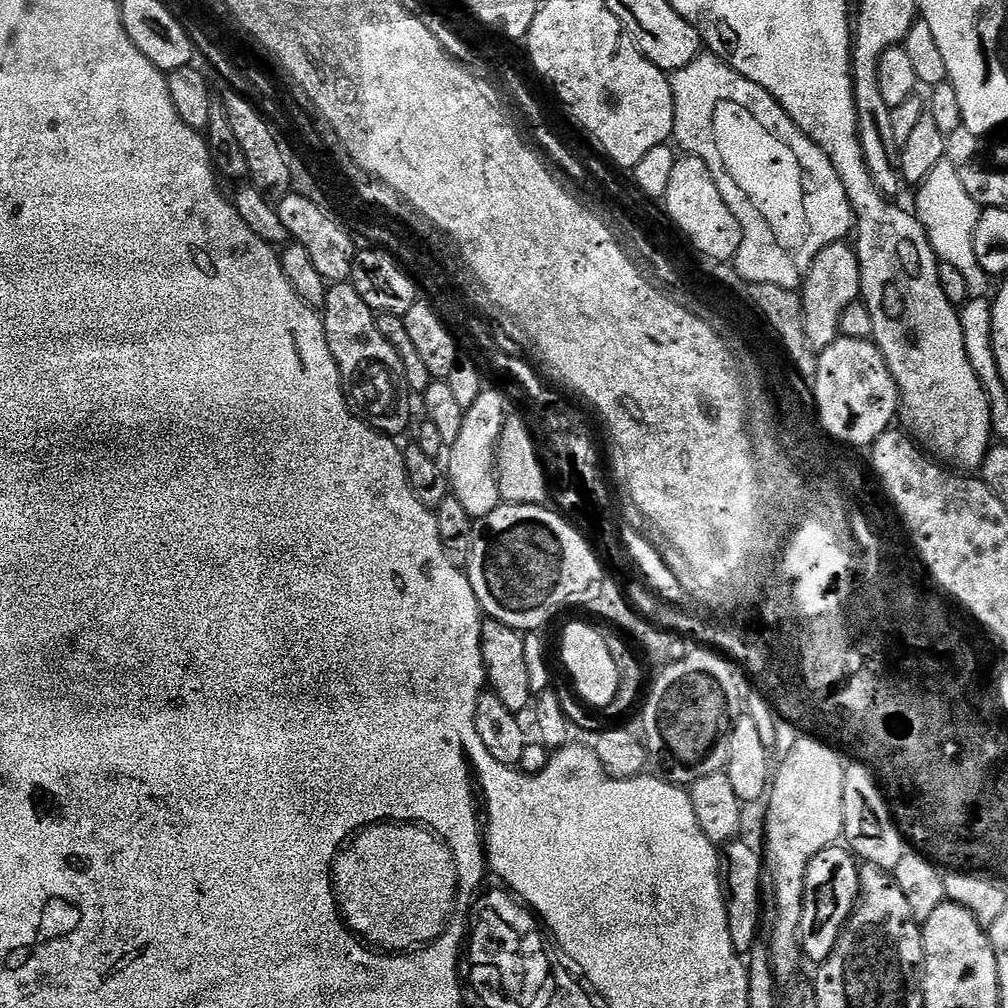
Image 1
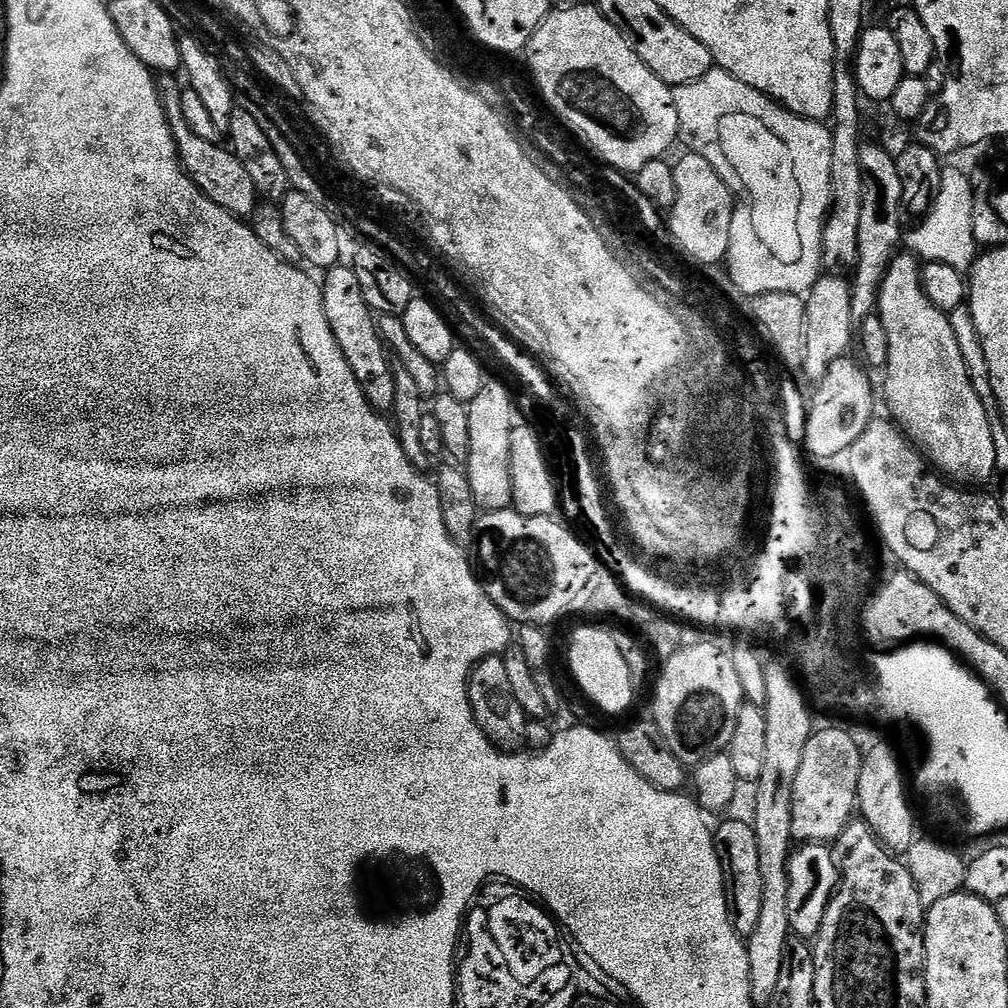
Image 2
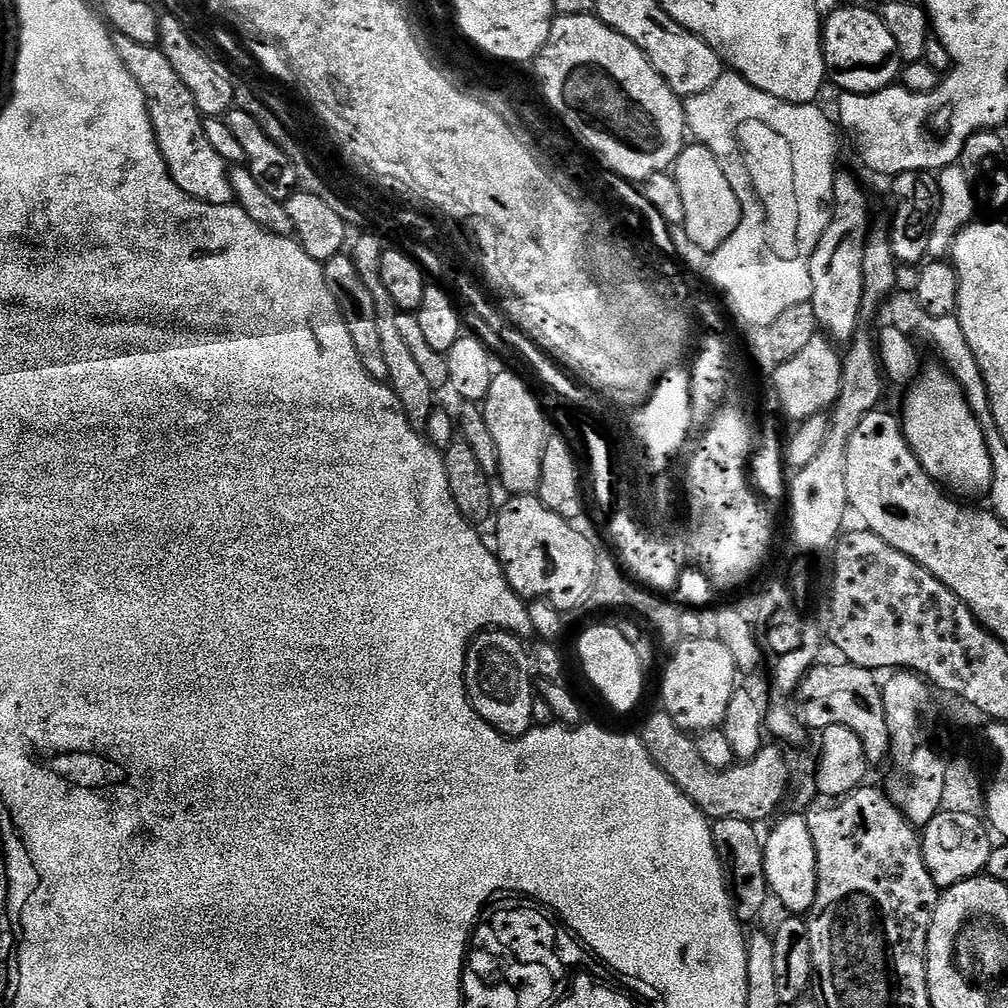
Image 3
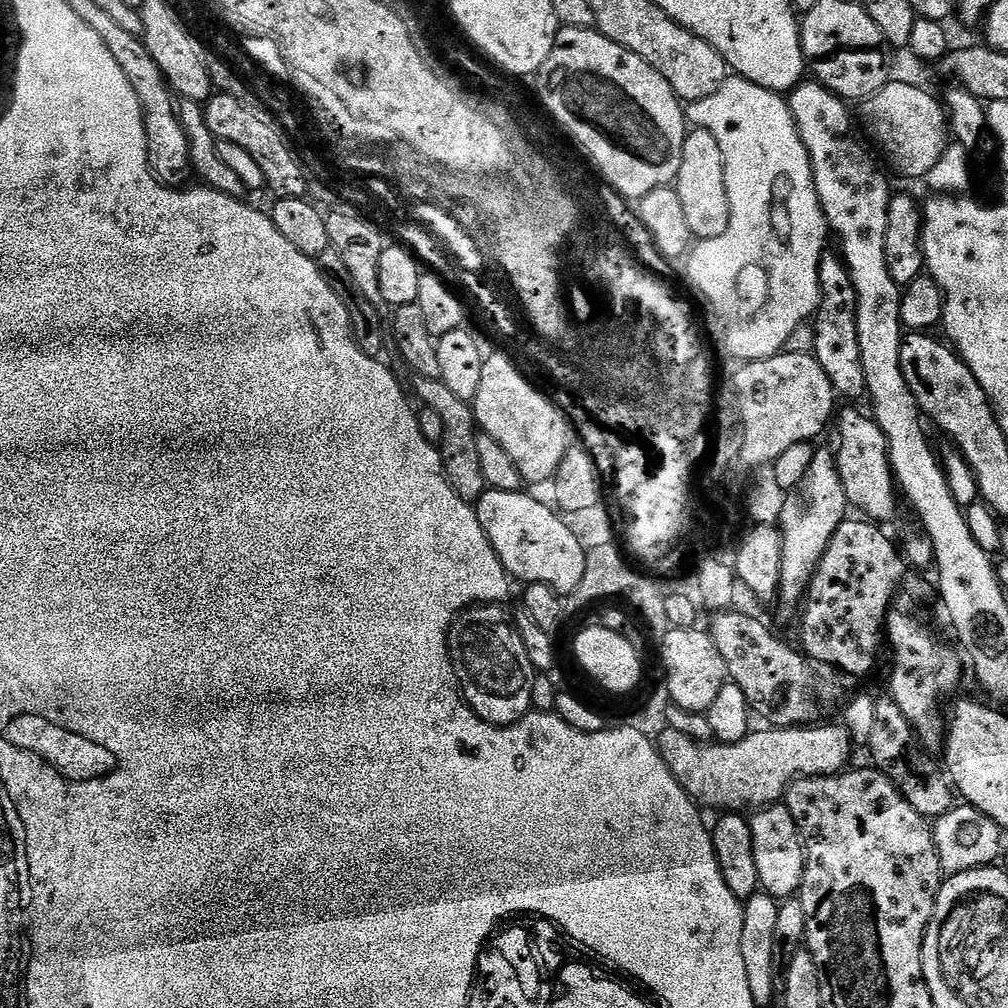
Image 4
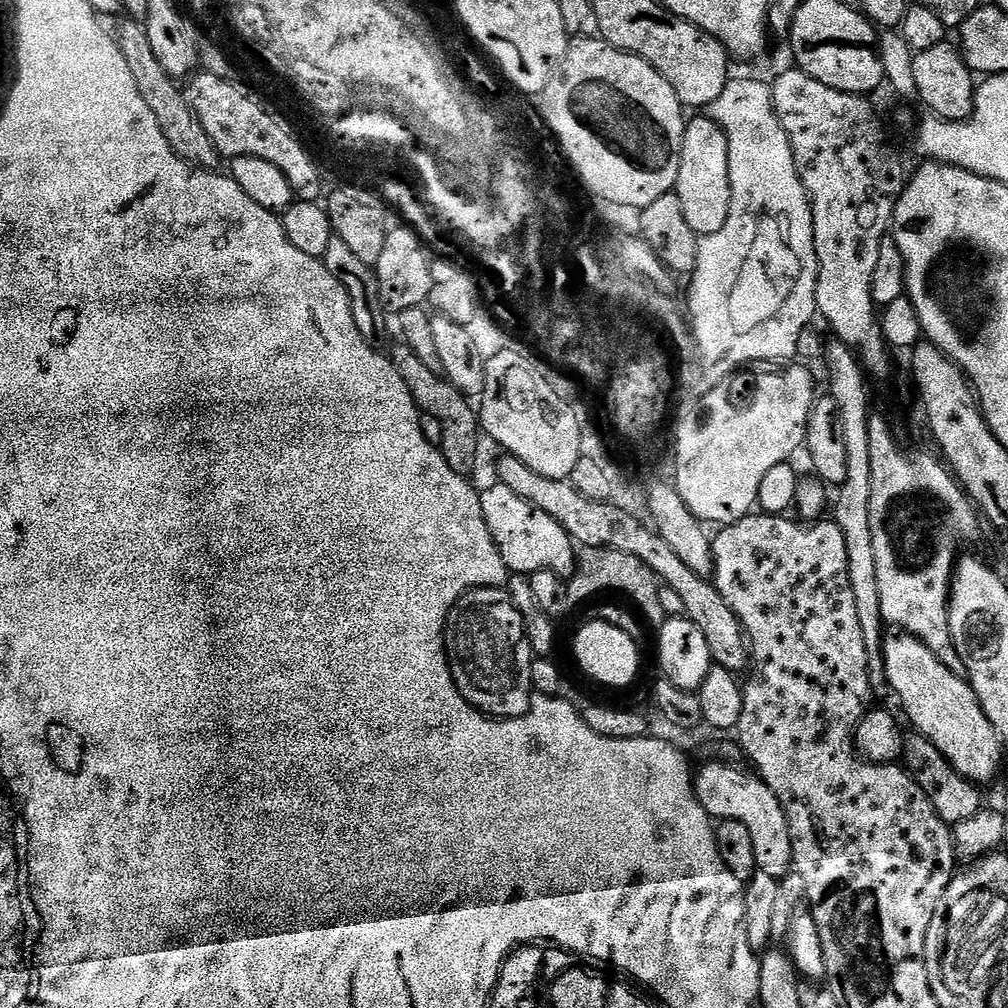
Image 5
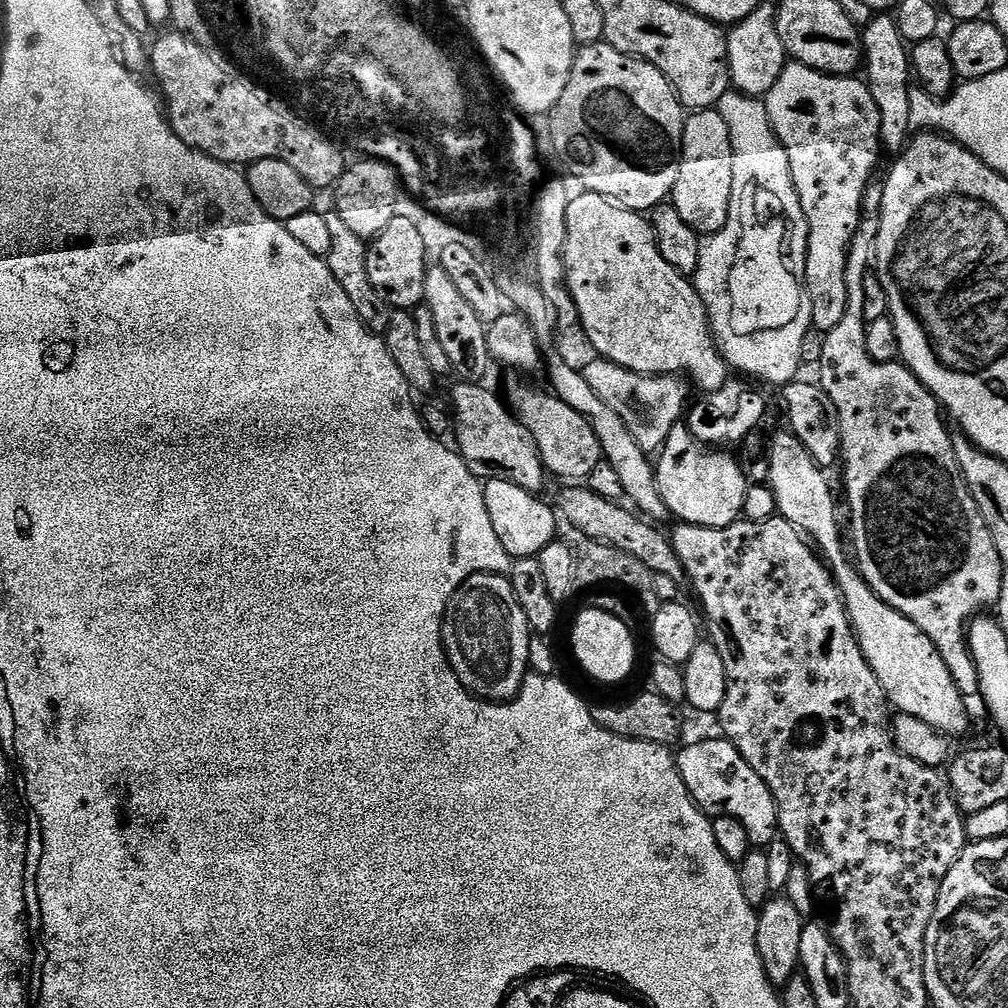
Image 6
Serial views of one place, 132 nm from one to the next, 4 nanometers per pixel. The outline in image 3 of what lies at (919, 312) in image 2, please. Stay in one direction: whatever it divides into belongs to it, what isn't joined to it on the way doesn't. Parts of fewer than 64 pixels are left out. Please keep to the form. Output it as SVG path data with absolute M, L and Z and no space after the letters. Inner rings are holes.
M933 362L929 368L922 368L919 369L915 379L907 385L908 393L904 396L902 427L904 437L907 438L908 445L912 448L912 453L918 458L926 474L930 474L932 479L947 489L949 493L960 498L965 498L964 496L987 497L992 491L992 463L980 423L974 418L972 408L966 402L959 382L954 379L947 368L936 362Z

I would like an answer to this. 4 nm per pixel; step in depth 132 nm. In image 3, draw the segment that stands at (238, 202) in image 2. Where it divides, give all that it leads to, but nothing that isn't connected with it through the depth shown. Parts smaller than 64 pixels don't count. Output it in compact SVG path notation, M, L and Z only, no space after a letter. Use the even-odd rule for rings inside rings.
M121 35L115 37L115 42L125 66L148 99L148 113L152 115L156 141L170 178L174 178L178 187L195 200L214 206L233 203L230 165L222 158L222 154L218 154L218 150L214 150L214 146L210 146L210 138L206 138L204 120L194 102L194 94L190 94L186 82L178 78L178 70L170 66L170 58L166 58L164 51L155 44L133 42Z

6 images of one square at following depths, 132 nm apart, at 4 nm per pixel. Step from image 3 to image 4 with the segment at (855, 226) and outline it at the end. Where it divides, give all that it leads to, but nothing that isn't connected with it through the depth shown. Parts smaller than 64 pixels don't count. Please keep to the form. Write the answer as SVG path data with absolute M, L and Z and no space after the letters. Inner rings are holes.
M828 250L820 257L820 301L814 317L816 337L814 355L816 361L826 370L832 389L837 397L856 402L868 390L866 370L862 370L862 350L858 346L858 326L856 325L856 291L852 275L844 257L839 251Z

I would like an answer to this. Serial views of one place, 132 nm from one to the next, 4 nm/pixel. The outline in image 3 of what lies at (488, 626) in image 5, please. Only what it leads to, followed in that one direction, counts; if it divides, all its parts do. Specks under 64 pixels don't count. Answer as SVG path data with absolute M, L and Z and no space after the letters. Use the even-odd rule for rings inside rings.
M478 632L471 639L468 656L464 660L464 689L468 692L472 708L501 736L509 738L524 736L533 727L530 718L530 706L534 699L533 677L529 665L528 668L524 665L526 648L524 652L520 644L523 644L521 637L513 636L511 632Z

